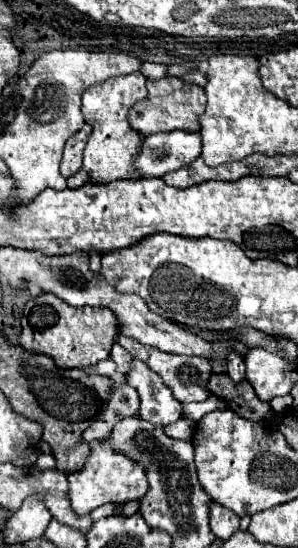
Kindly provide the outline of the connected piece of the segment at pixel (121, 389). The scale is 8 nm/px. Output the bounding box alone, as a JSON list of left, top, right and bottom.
[105,380,139,424]

